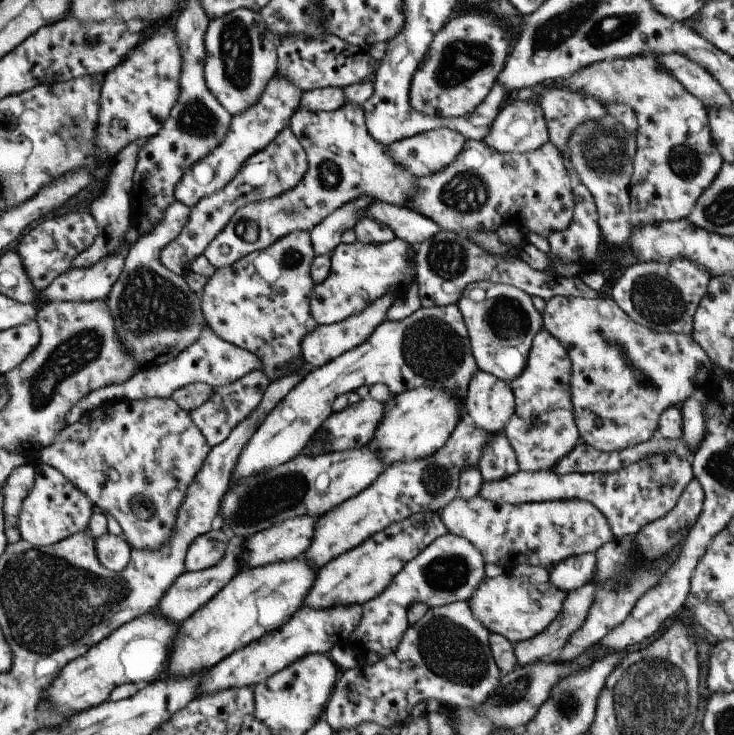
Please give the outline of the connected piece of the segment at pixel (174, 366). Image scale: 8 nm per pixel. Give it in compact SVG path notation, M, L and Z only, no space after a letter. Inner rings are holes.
M206 326L200 332L197 340L184 351L181 351L174 359L162 365L147 366L133 373L128 379L120 383L102 386L82 396L67 411L67 414L64 416L64 424L70 425L77 422L77 419L83 416L85 412L94 410L103 403L148 399L149 397L167 398L177 388L193 384L194 382L205 382L205 384L209 384L212 388L222 387L245 376L245 373L259 371L261 368L261 361L252 352L221 340Z

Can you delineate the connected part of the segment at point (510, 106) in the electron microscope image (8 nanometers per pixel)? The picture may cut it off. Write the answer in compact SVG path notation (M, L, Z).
M508 97L493 119L483 142L500 153L525 153L548 141L548 130L538 103Z

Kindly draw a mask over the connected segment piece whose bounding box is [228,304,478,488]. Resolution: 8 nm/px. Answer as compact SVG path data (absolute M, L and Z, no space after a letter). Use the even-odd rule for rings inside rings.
M457 305L419 307L398 321L385 320L359 346L336 359L312 368L267 413L237 457L228 488L236 480L258 475L302 453L319 425L331 413L331 403L340 394L365 385L382 384L392 395L417 387L439 388L458 401L459 421L467 420L463 400L469 379L478 371L470 351L465 323Z

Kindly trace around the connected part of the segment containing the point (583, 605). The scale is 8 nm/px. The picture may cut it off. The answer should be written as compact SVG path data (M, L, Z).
M592 579L591 581L583 583L579 588L567 592L561 605L562 609L550 624L547 625L545 630L542 630L529 640L513 644L512 649L514 650L513 654L516 658L516 666L525 666L535 661L549 661L557 658L560 655L560 650L565 646L566 641L583 624L589 607L594 601L595 589L596 582Z

